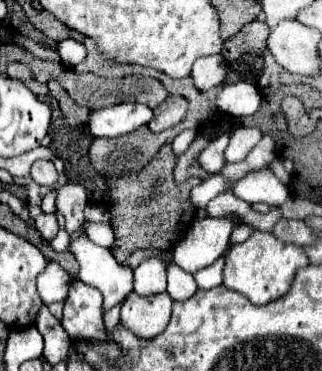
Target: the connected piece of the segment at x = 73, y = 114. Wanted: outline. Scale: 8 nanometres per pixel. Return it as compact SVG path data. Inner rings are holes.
M50 81L48 83L48 87L50 87L50 95L58 101L58 105L60 105L60 111L62 111L62 115L64 115L64 119L66 119L66 123L70 125L70 127L76 127L76 125L84 125L86 121L88 121L88 115L90 115L90 109L86 109L86 107L82 107L82 105L78 105L62 87L60 87L60 83L58 81Z

